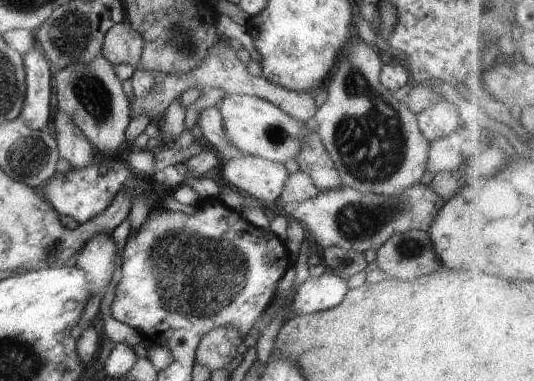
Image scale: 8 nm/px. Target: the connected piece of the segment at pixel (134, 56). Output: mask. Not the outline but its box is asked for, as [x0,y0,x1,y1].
[101,22,144,67]

